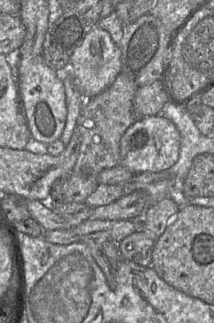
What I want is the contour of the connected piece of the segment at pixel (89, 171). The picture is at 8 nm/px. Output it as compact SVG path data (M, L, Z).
M121 72L106 90L86 98L76 122L76 129L80 133L80 149L76 163L66 179L64 202L85 202L98 184L98 174L120 164L120 140L134 122L133 100L138 88L129 75Z

